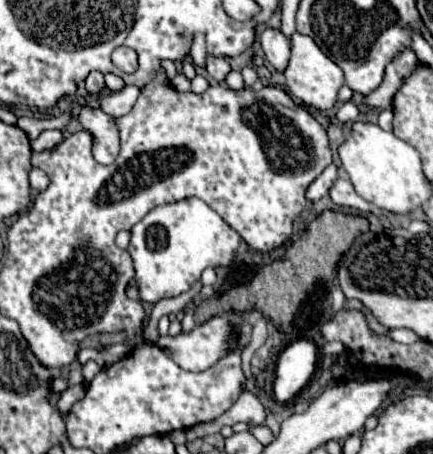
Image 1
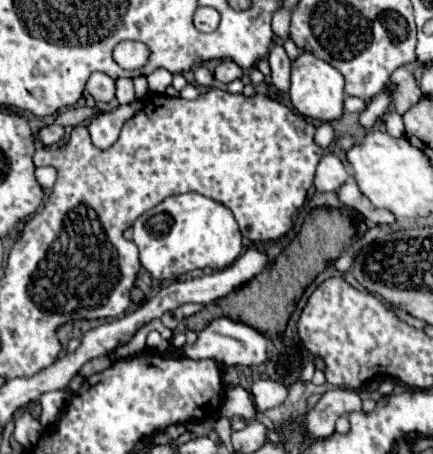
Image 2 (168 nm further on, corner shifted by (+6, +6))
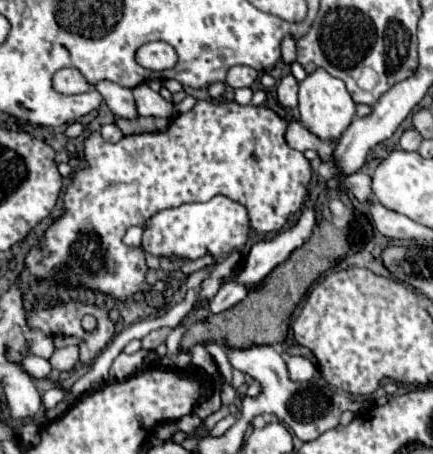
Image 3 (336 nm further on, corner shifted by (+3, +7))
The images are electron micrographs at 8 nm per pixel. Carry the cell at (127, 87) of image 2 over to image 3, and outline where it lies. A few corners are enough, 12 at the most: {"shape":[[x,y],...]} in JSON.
{"shape":[[147,84],[133,88],[141,116],[169,118],[173,102],[163,100]]}

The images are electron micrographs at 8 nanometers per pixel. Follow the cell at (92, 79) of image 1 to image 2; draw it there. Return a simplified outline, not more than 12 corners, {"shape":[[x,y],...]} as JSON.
{"shape":[[92,73],[86,91],[102,103],[114,99],[114,79]]}

